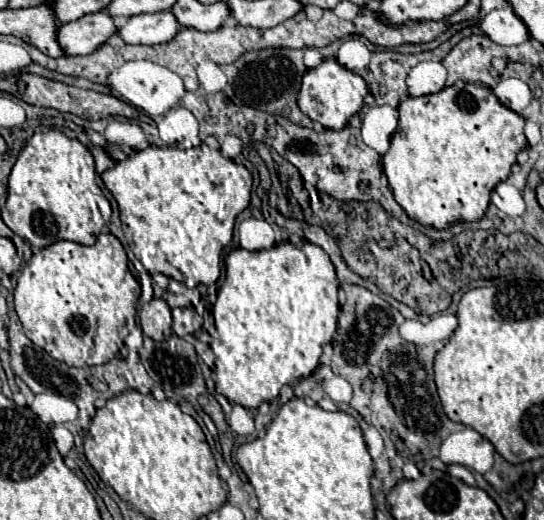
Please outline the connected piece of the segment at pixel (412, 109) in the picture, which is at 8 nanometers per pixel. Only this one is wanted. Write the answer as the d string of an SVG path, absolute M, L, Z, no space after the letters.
M455 82L437 94L421 98L409 96L399 104L399 128L383 156L383 170L397 204L419 224L433 228L479 220L487 210L491 190L511 174L517 152L527 146L523 124L525 118L503 106L487 86Z

